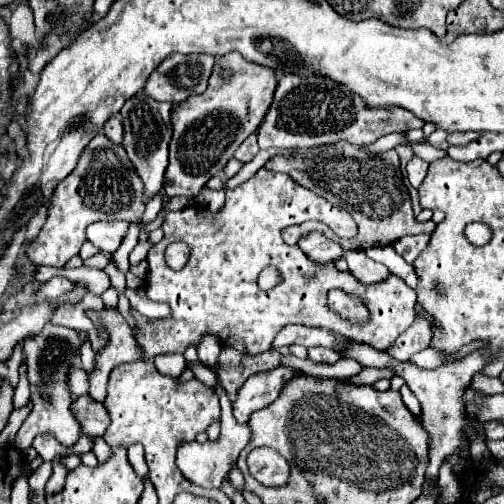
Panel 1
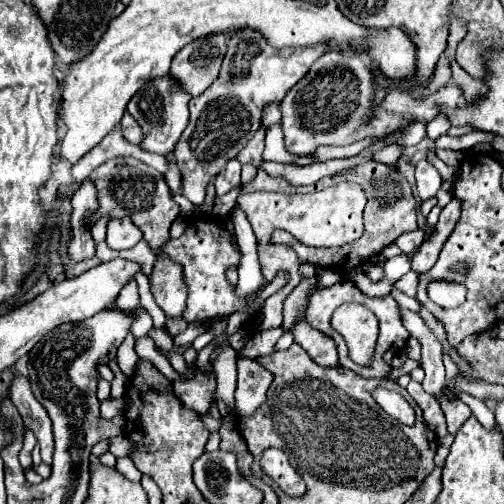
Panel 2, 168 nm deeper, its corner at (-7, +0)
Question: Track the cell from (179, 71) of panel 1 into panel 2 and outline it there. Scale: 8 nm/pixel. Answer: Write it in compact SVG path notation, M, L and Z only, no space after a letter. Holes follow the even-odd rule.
M208 35L202 39L194 39L182 51L176 53L170 73L184 87L184 91L188 91L188 95L196 97L216 81L224 55L224 35Z

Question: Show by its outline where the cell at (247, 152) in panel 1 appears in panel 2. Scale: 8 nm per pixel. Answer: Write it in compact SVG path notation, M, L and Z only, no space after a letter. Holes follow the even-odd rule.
M270 103L266 109L264 109L264 115L262 115L262 125L264 127L270 127L274 123L280 121L280 103Z

